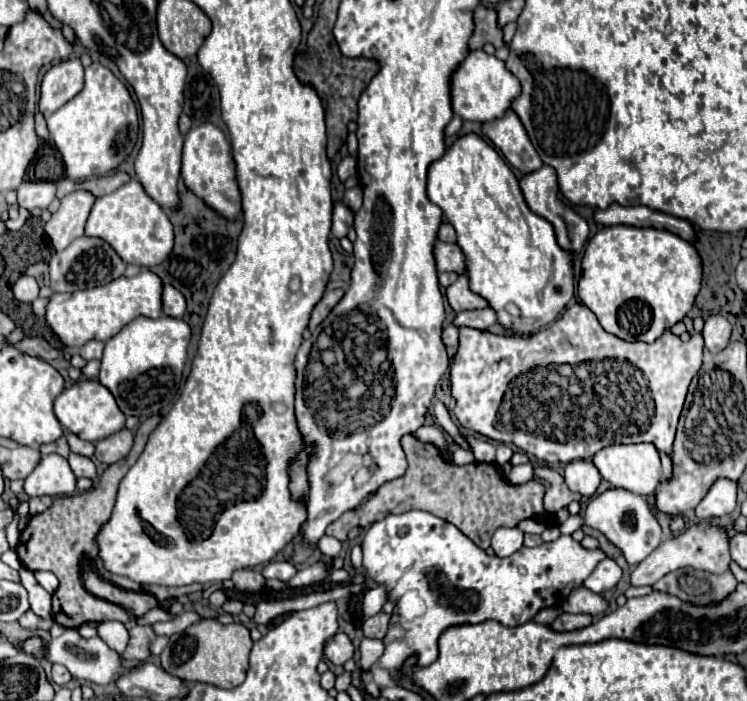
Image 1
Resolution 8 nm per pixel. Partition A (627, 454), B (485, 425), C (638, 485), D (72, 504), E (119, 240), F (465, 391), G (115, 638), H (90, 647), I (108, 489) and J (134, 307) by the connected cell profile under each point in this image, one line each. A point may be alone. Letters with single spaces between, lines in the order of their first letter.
A C
B F
D I
E
G
H
J

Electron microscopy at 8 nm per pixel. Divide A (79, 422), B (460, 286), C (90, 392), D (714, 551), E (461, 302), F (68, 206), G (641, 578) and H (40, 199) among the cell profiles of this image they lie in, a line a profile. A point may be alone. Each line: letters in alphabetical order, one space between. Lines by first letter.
A C
B E
D G
F
H

